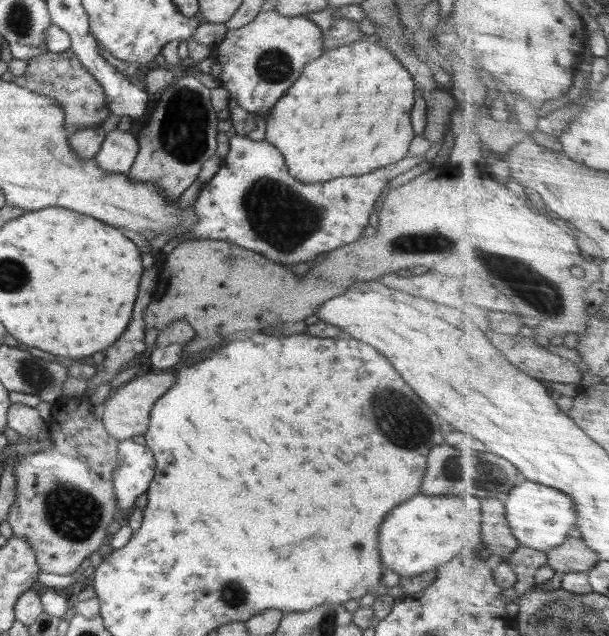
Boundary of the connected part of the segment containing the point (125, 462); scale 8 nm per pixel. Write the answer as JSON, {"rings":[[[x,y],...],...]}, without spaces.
{"rings":[[[132,439],[122,440],[117,447],[117,466],[112,474],[114,493],[117,499],[118,518],[123,521],[123,514],[136,508],[136,500],[146,493],[155,474],[155,459],[146,446],[136,444]]]}

